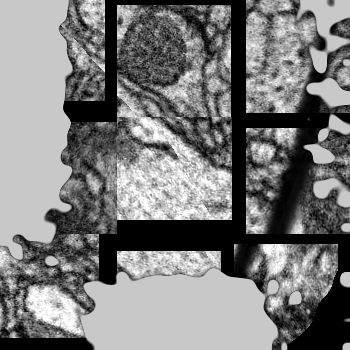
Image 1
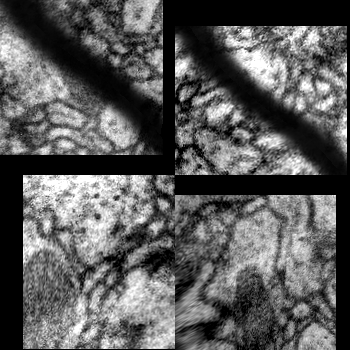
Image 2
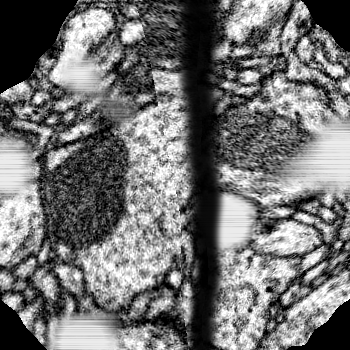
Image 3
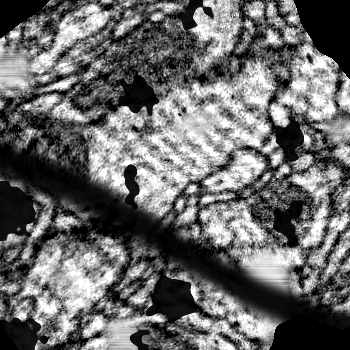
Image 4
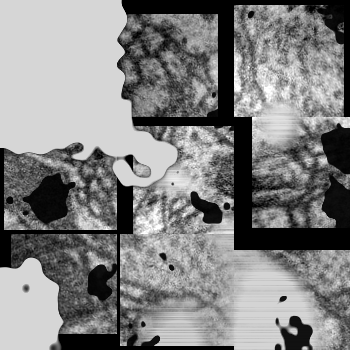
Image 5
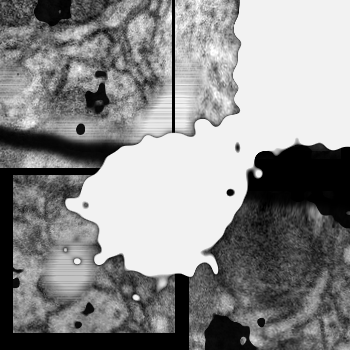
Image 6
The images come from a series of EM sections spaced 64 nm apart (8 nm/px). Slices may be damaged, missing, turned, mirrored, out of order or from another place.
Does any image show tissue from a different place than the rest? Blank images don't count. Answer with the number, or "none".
none

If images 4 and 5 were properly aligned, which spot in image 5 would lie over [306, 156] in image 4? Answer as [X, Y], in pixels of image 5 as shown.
[149, 45]

